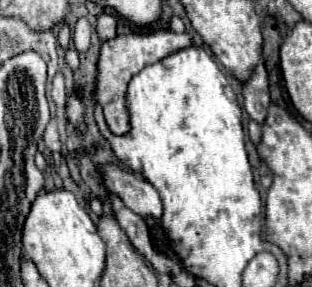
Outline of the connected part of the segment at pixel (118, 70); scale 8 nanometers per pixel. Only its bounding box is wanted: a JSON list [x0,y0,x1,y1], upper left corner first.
[93,31,193,135]

